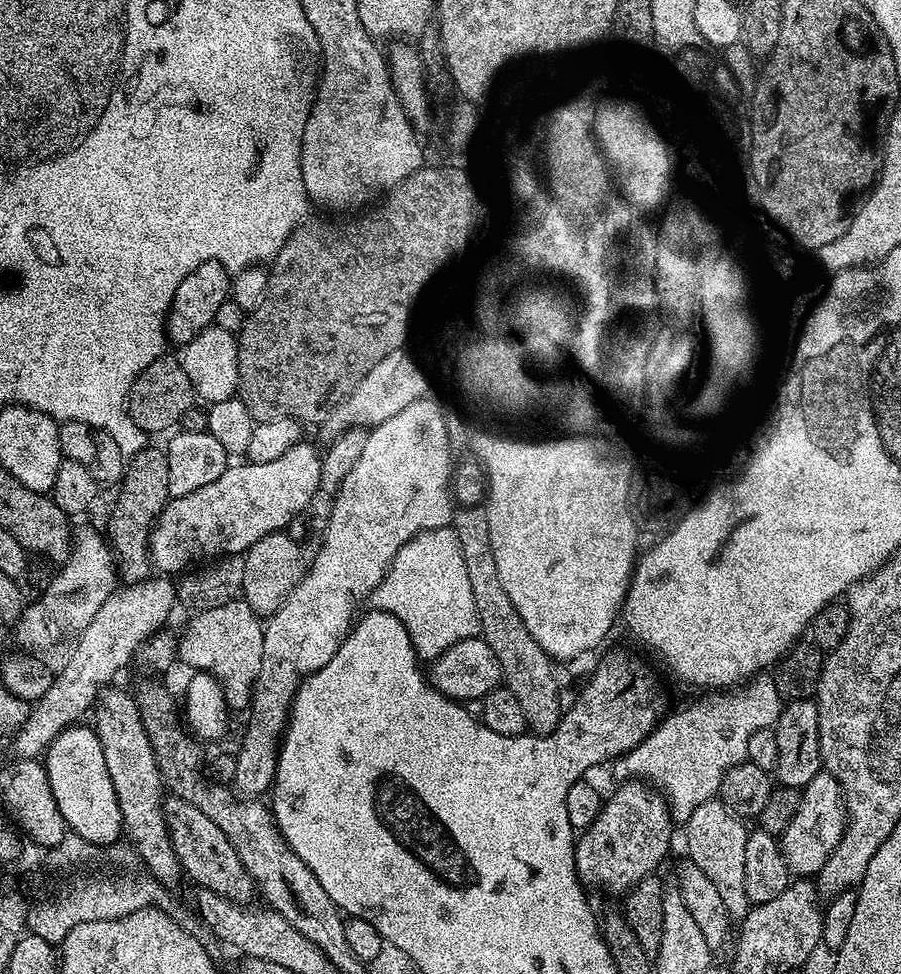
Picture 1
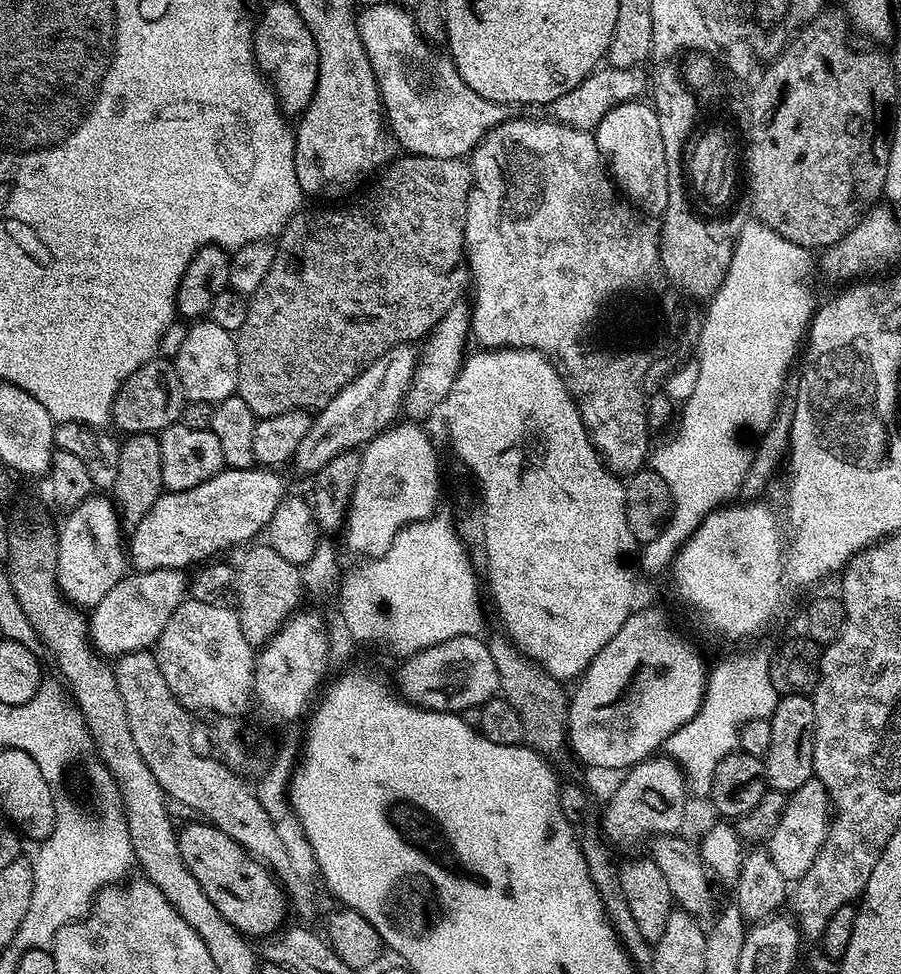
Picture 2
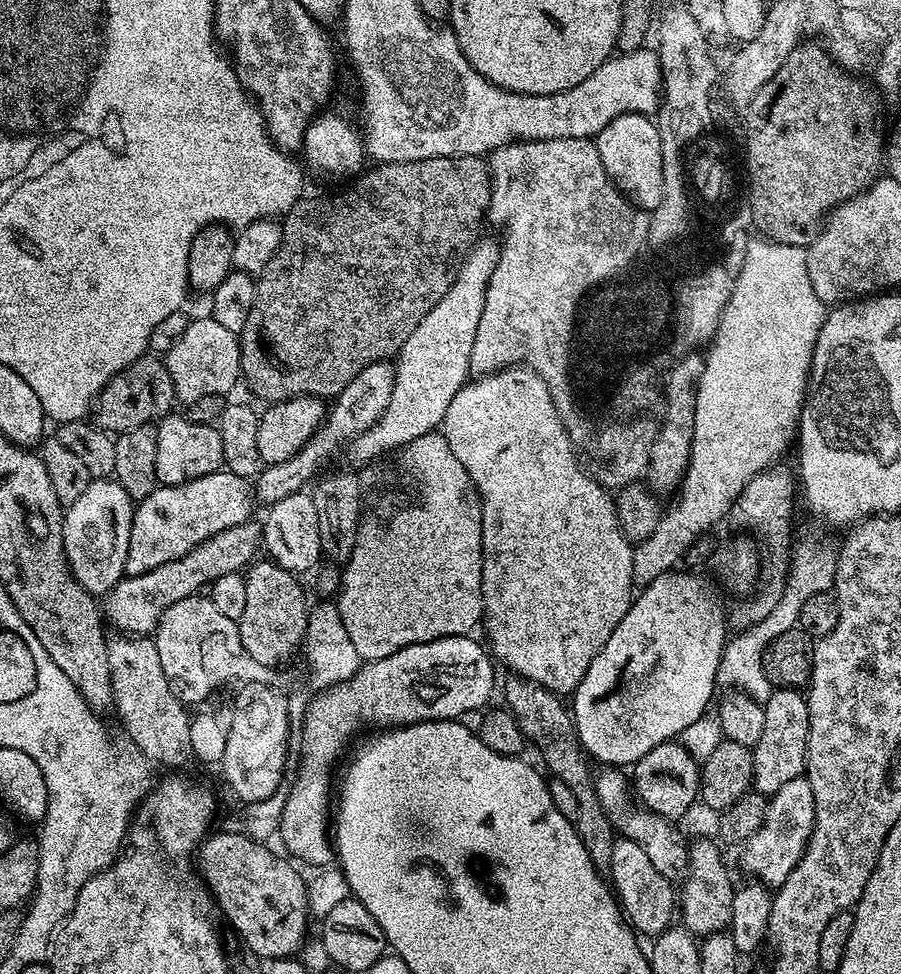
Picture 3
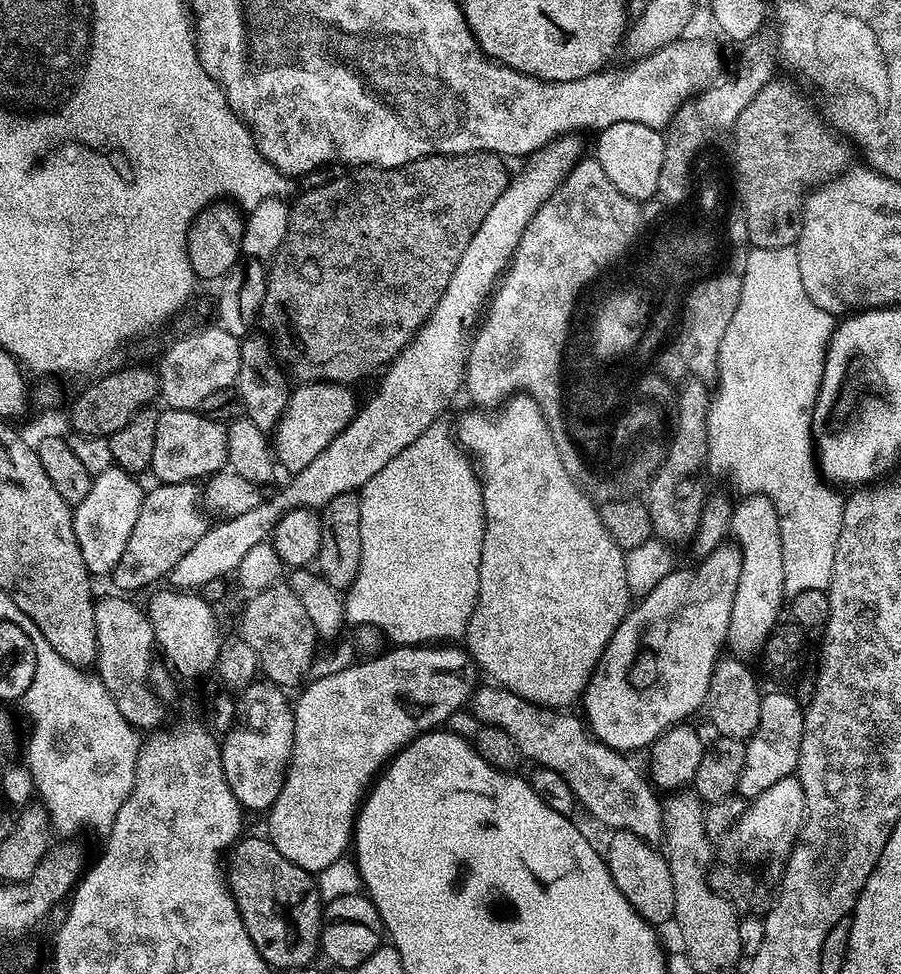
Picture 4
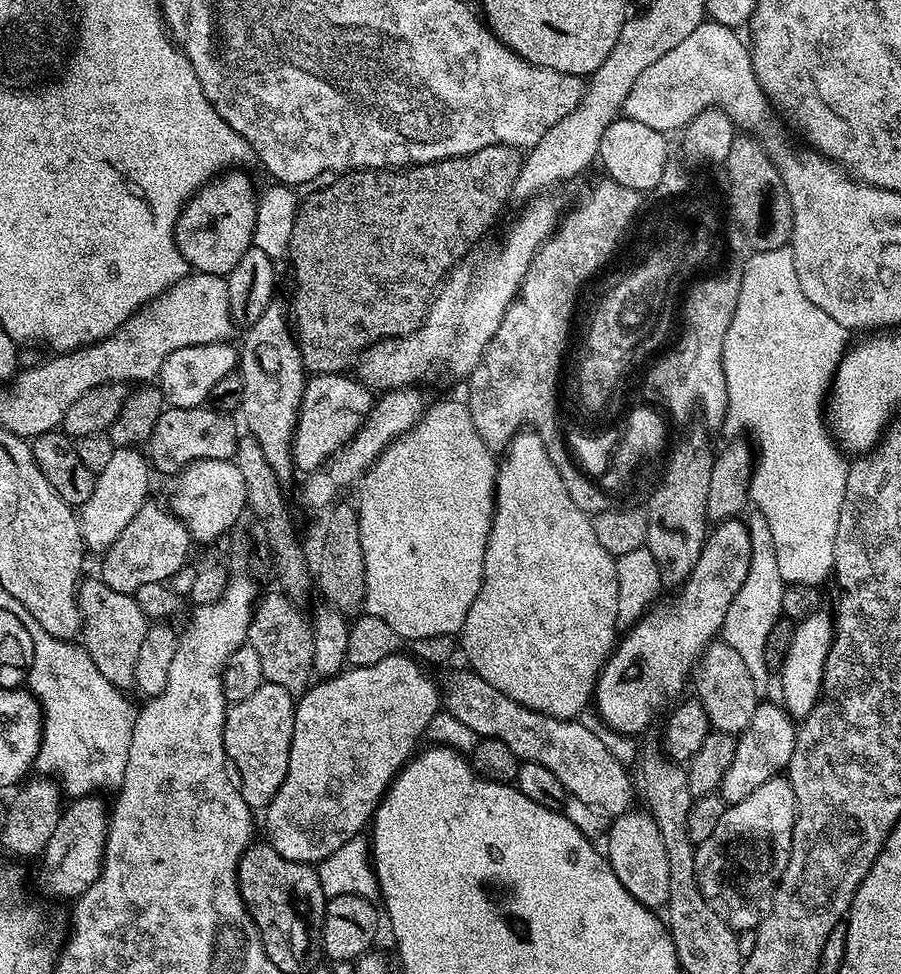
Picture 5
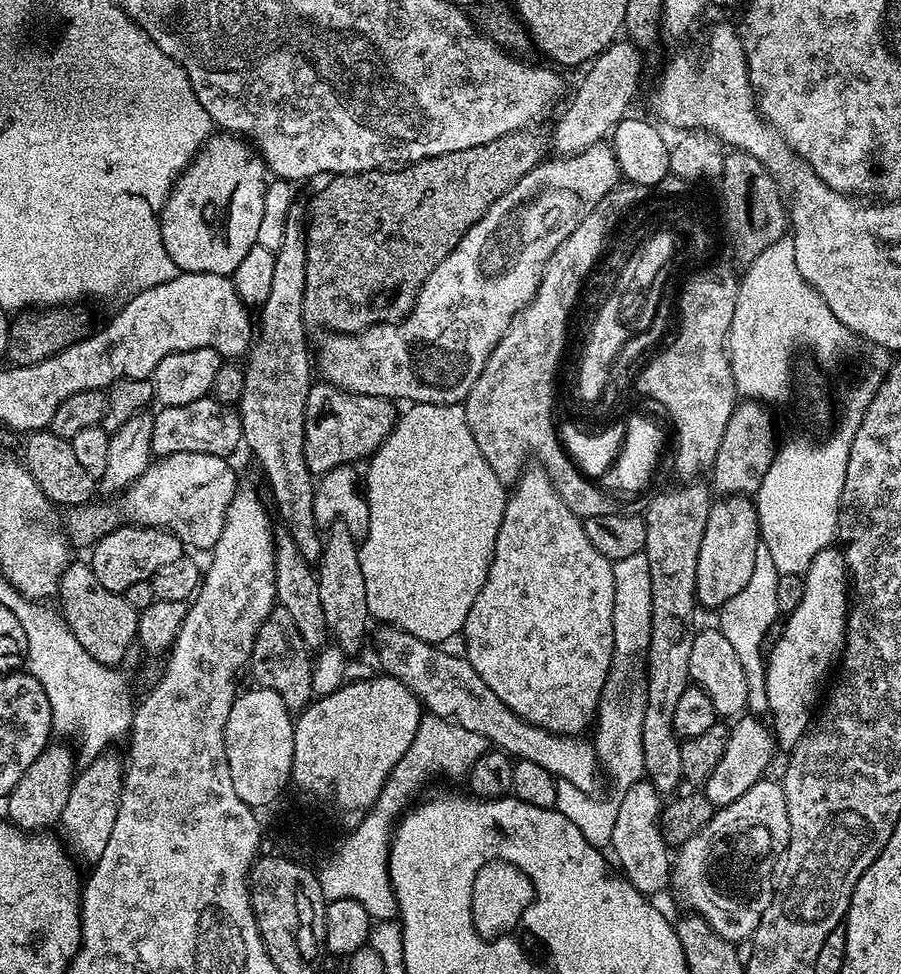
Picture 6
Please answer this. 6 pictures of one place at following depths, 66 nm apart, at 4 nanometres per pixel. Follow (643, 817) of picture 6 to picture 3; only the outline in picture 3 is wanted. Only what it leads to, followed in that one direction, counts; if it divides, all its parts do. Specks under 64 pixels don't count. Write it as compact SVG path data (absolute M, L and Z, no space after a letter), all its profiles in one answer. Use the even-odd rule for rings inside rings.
M623 838L617 839L614 854L610 854L607 875L610 877L614 895L629 925L641 937L661 936L673 923L678 912L677 889L674 887L673 881L658 874L658 870L650 863L649 856L644 853L642 846L638 846L638 842Z

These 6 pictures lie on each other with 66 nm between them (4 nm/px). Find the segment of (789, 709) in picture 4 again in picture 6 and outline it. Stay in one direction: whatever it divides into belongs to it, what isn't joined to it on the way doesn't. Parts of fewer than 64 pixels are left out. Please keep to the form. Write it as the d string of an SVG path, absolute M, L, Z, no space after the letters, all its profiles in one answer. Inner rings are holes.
M741 715L731 725L726 751L718 766L714 766L714 774L710 774L710 778L706 778L702 785L704 797L712 803L713 809L724 808L730 802L738 802L738 798L742 798L742 794L746 794L750 786L765 779L767 772L764 771L771 766L775 752L778 752L778 745L772 728L759 716Z

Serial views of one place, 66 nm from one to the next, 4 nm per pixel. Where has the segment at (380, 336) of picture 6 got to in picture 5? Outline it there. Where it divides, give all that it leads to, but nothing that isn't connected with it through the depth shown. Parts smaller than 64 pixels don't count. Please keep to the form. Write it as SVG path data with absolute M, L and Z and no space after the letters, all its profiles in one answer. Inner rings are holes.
M536 208L529 210L525 216L520 216L508 228L508 233L500 240L500 245L475 268L469 262L457 263L456 267L448 273L443 284L440 285L435 296L432 297L432 305L428 308L428 315L424 317L417 332L411 336L397 336L394 340L380 340L371 348L361 352L355 361L355 375L361 384L369 390L391 390L393 388L406 388L409 386L424 386L427 380L433 380L436 384L452 384L455 380L467 381L472 371L478 366L486 346L494 338L506 310L512 305L528 267L540 245L556 231L558 227L557 217L540 216Z

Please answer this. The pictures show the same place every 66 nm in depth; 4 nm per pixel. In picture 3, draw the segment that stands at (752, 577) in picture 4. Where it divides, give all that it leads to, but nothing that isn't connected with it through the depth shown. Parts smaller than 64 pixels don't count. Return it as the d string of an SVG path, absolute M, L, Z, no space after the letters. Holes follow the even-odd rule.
M757 478L746 482L742 494L738 494L738 498L730 506L730 520L733 520L740 528L749 528L753 532L751 535L755 537L762 549L762 571L759 573L758 583L754 588L756 593L749 600L742 601L733 612L731 609L731 623L733 625L740 624L736 626L749 626L762 622L762 618L766 618L766 614L770 614L770 610L774 610L774 606L778 606L778 602L782 598L784 583L788 577L790 553L794 547L794 535L792 536L792 484L788 480L764 479L768 478Z

